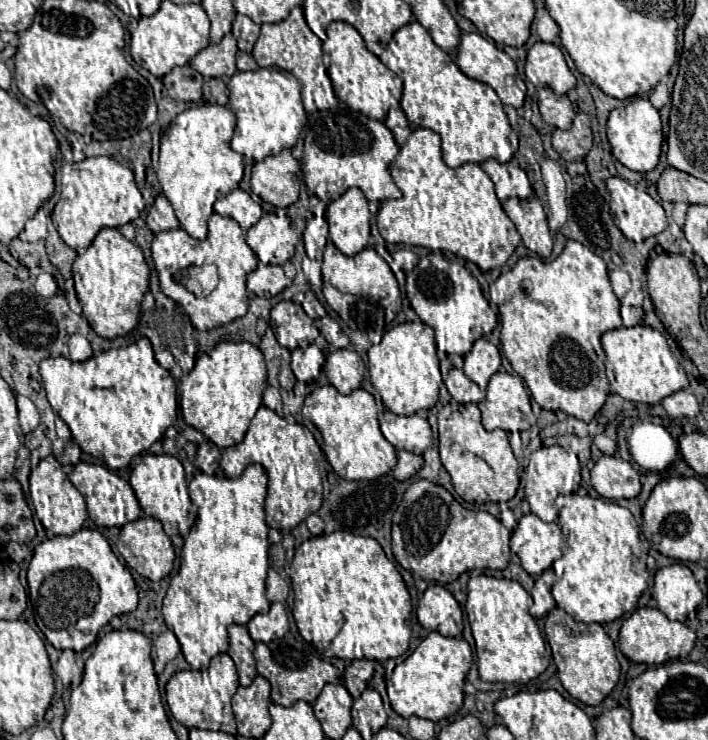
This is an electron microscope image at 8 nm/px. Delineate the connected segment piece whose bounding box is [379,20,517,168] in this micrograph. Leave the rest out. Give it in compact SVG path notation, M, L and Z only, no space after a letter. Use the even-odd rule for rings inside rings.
M411 20L409 24L401 26L391 42L385 46L383 54L379 56L381 62L393 70L401 80L403 80L403 98L401 98L401 108L407 116L407 120L419 128L431 128L435 130L441 140L443 140L443 160L447 166L457 168L461 164L467 162L475 162L475 164L483 164L489 158L495 158L499 162L509 162L513 158L513 154L517 152L517 132L511 128L507 114L503 112L503 104L499 100L499 96L495 94L495 90L479 80L467 78L457 64L451 60L451 56L447 52L443 52L433 38L429 36L429 32L417 22Z

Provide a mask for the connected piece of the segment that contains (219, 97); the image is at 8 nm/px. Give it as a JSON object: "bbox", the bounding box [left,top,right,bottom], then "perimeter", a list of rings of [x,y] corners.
{"bbox":[203,78,229,106],"perimeter":[[[221,78],[205,80],[205,84],[203,84],[203,100],[205,102],[225,106],[227,104],[227,96],[229,96],[229,90],[227,90],[227,86],[225,86],[225,82]]]}

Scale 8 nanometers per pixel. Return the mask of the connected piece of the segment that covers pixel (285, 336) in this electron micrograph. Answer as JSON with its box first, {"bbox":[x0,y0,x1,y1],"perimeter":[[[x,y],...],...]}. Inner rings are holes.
{"bbox":[271,302,319,350],"perimeter":[[[279,302],[273,306],[271,320],[275,322],[277,342],[289,350],[307,348],[319,336],[315,320],[311,320],[295,302]]]}

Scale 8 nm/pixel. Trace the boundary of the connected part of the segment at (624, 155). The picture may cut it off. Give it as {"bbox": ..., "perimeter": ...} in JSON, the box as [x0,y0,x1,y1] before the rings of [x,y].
{"bbox":[607,98,663,172],"perimeter":[[[637,98],[623,108],[615,108],[609,114],[607,138],[613,148],[613,156],[633,172],[649,172],[659,164],[663,130],[657,108],[647,98]]]}

